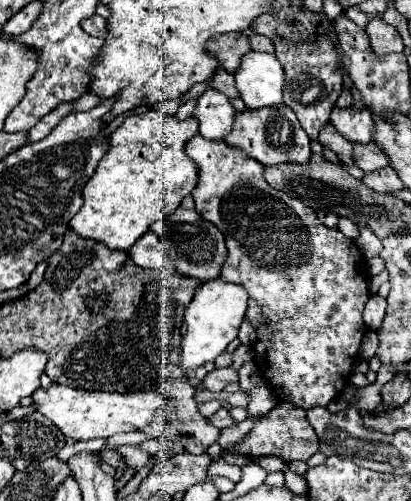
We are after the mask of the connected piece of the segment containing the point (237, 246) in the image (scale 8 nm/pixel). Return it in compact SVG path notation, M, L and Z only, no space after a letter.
M202 135L186 143L186 153L194 159L200 173L200 181L192 191L196 211L220 227L226 237L228 259L222 265L220 279L238 283L248 291L246 317L258 331L258 341L254 343L258 371L270 381L278 399L306 411L316 405L326 407L342 393L342 385L348 383L360 341L368 331L362 319L364 305L370 299L364 255L338 229L324 227L312 207L272 189L264 179L264 165L256 163L256 159L248 159L248 155L228 147L224 141L208 141Z

